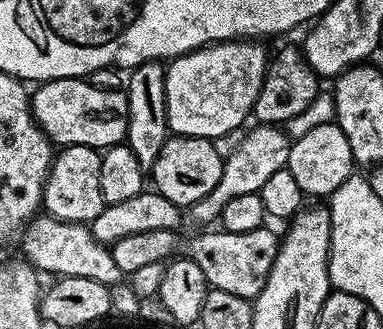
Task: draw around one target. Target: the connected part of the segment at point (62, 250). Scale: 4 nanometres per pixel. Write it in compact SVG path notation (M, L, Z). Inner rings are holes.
M38 215L26 226L20 237L21 241L25 259L43 274L46 272L58 277L96 279L96 283L107 287L114 287L118 280L123 280L124 275L120 267L116 267L116 259L112 259L109 248L97 241L85 225Z

